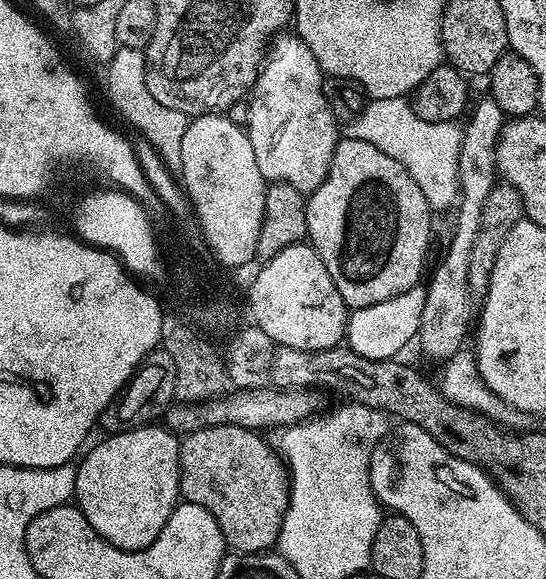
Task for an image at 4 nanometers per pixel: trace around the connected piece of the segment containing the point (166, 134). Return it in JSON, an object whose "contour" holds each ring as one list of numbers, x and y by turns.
{"contour":[[112,58,107,63,106,70,109,71,105,74,103,86,112,90,112,95,107,99,110,106,112,105,125,119,129,120,139,130,137,132,156,148,170,170,180,171,183,135,190,124,189,116,166,108,154,100,151,92,147,92,145,76,139,76,139,70,145,70,145,68,139,68,139,60]]}

